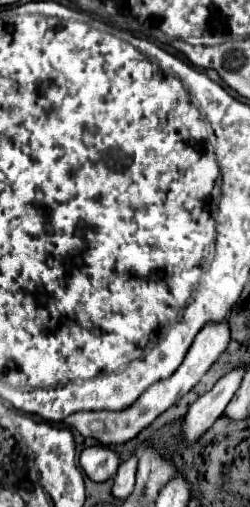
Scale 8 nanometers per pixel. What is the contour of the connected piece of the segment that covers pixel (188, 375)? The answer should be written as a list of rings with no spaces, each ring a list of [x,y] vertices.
[[[224,318],[220,322],[208,322],[196,334],[196,338],[194,338],[194,342],[192,342],[184,362],[178,366],[178,370],[170,378],[164,378],[164,380],[152,384],[150,390],[144,390],[144,394],[140,394],[140,398],[132,406],[128,406],[124,410],[118,410],[118,412],[76,412],[76,414],[68,416],[64,420],[64,424],[68,428],[76,428],[82,436],[90,436],[90,438],[100,440],[106,446],[128,442],[142,428],[152,424],[156,420],[156,416],[160,416],[176,400],[180,400],[186,392],[190,392],[200,382],[200,378],[210,370],[210,366],[220,358],[220,354],[228,348],[228,344],[230,344],[230,324],[228,324],[228,318]]]

